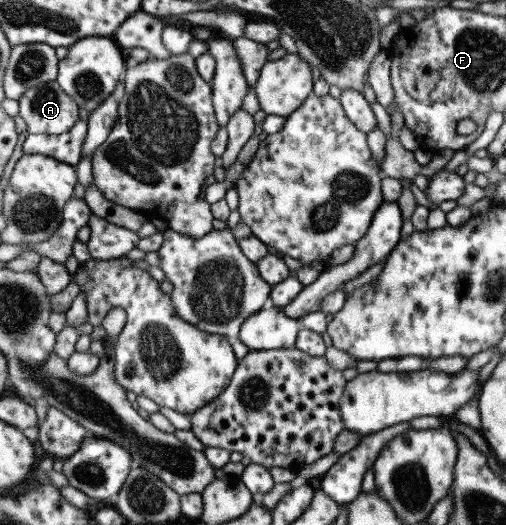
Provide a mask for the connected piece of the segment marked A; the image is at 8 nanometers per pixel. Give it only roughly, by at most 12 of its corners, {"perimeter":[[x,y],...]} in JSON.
{"perimeter":[[55,81],[18,97],[29,134],[60,134],[77,105]]}

